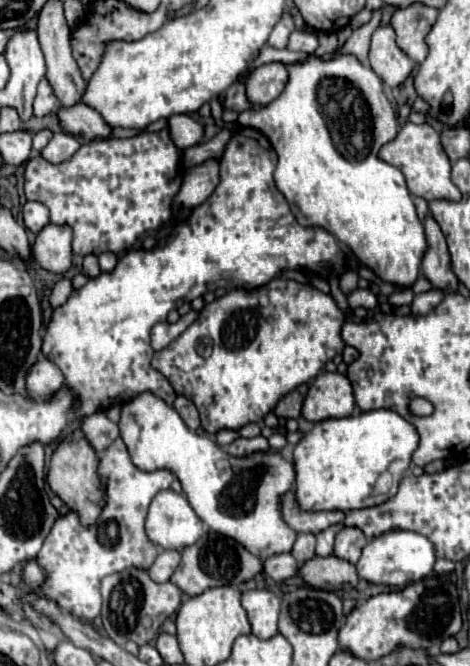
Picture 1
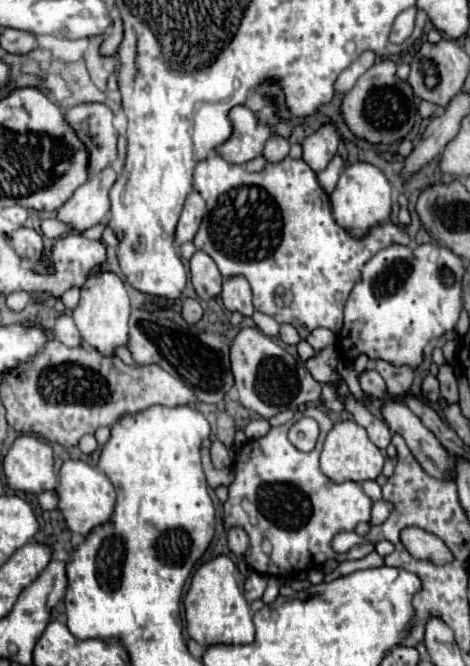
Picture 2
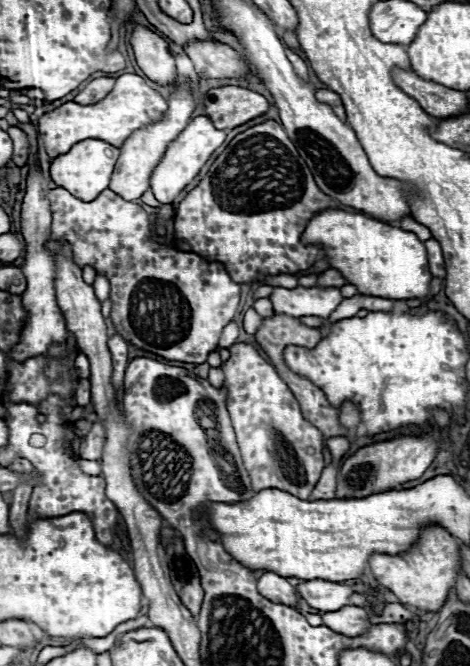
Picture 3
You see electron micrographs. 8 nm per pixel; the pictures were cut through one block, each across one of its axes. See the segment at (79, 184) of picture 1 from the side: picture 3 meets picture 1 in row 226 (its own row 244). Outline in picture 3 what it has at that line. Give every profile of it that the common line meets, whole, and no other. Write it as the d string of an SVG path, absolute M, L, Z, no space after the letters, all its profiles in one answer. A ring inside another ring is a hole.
M56 188L48 192L48 200L52 208L52 240L70 242L74 262L80 268L94 266L98 274L108 276L112 284L112 320L116 332L134 346L166 360L204 364L208 354L218 348L222 328L240 314L240 284L228 276L224 264L206 262L198 254L156 244L150 236L152 224L142 206L122 200L110 190L104 190L92 202L84 202L74 198L68 190Z

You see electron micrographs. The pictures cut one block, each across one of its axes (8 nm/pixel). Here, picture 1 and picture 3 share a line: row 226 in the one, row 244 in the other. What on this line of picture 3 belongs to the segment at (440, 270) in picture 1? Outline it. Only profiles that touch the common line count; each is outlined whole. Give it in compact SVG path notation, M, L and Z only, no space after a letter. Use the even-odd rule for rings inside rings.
M430 238L424 244L426 244L426 250L428 250L428 266L430 266L432 276L444 278L446 276L446 272L444 272L444 258L442 258L442 248L440 248L438 240Z

